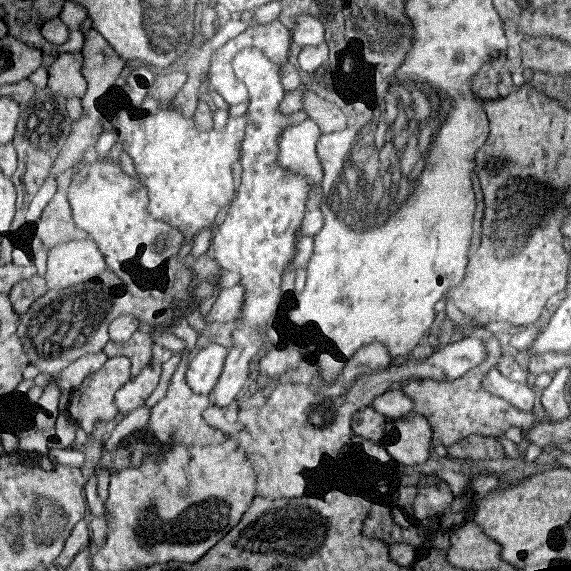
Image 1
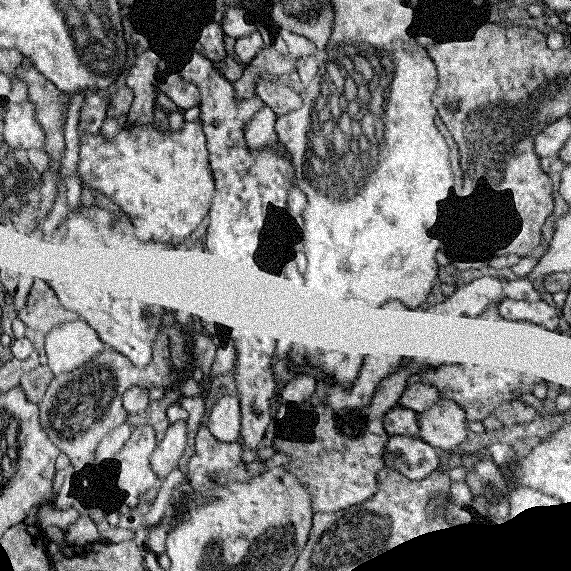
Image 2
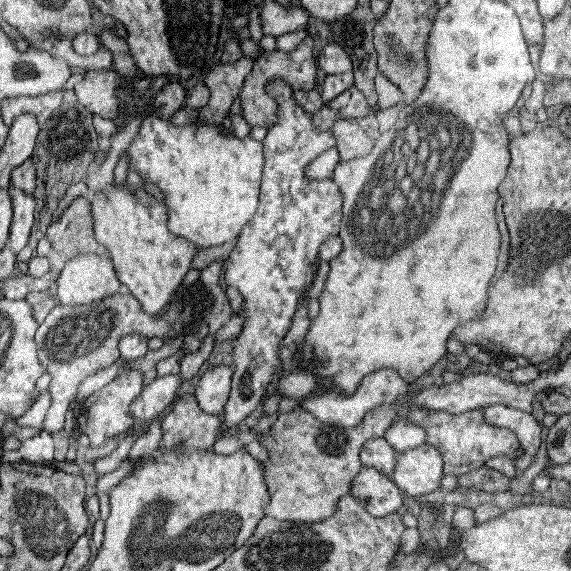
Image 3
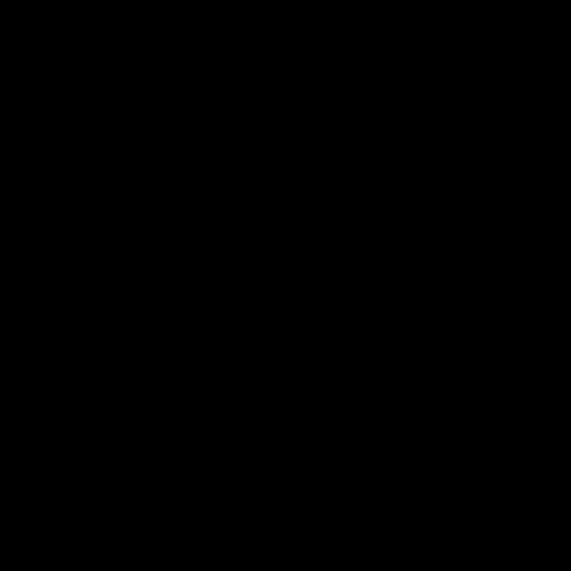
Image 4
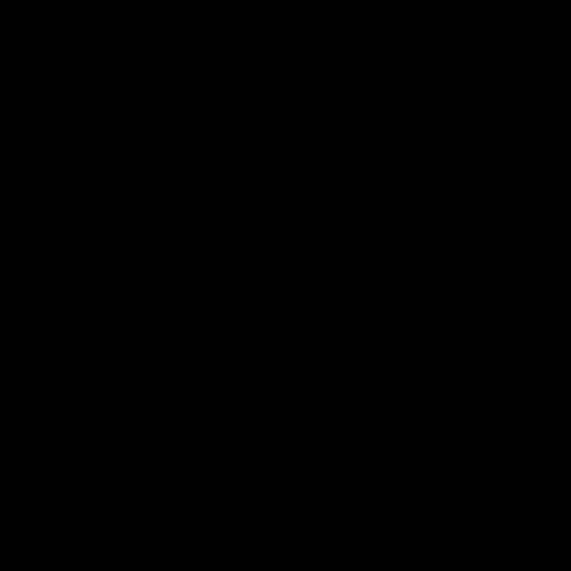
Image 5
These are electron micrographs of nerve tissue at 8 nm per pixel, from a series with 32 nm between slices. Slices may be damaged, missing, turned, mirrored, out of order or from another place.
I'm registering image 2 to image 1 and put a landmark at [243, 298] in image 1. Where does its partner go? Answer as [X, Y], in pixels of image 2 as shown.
[240, 348]

